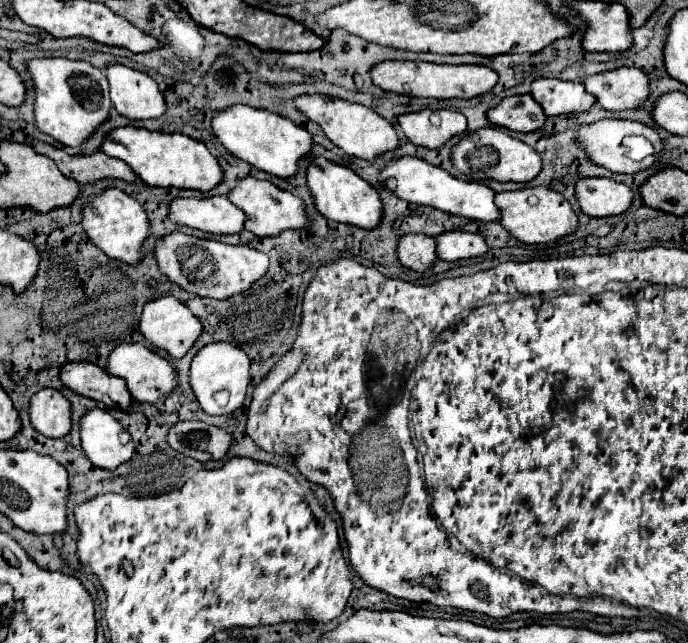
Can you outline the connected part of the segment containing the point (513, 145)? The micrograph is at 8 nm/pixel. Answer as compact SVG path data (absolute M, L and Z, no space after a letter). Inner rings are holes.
M480 128L478 132L466 134L466 136L462 138L462 142L452 148L452 162L454 162L454 166L456 166L462 174L466 174L466 176L472 178L472 180L530 182L530 180L534 180L534 178L540 174L540 170L542 170L542 158L538 156L538 152L536 152L532 146L524 144L522 140L512 138L510 134L506 134L506 132L500 130L500 128Z

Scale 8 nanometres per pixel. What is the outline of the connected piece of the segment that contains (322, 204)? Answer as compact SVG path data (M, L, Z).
M322 156L316 158L312 162L312 166L308 168L308 188L312 190L312 196L314 196L314 202L316 202L318 210L328 220L352 224L352 226L358 226L358 228L364 228L364 230L374 230L382 222L384 204L380 200L378 190L346 166L328 162Z

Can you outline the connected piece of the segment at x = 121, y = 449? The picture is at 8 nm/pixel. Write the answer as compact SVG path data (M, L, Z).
M88 410L80 422L82 448L90 462L104 470L116 470L134 454L134 444L126 428L106 410Z

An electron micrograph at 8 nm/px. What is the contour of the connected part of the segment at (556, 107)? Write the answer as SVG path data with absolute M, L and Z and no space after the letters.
M538 78L532 82L532 96L542 104L546 116L582 114L596 104L596 96L586 92L582 82Z

